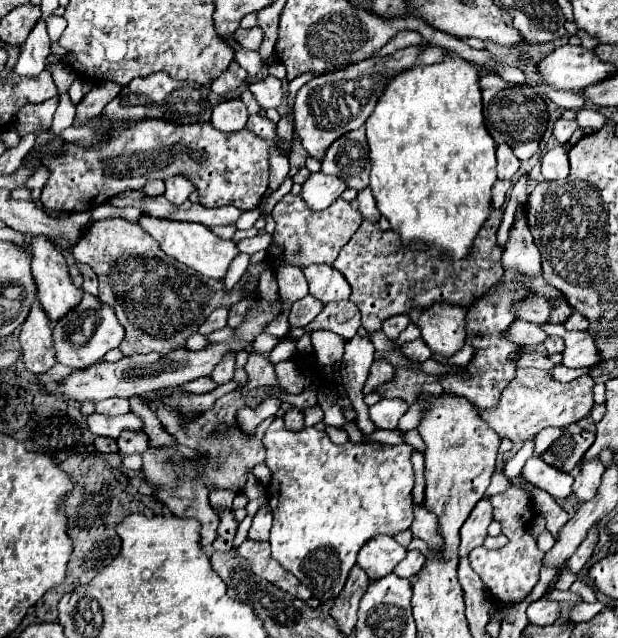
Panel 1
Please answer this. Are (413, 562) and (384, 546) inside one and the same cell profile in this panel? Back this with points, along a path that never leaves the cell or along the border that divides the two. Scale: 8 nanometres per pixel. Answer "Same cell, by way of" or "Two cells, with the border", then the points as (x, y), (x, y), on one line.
Two cells, with the border (393, 572), (393, 569), (396, 568), (396, 566), (406, 557), (408, 551)

